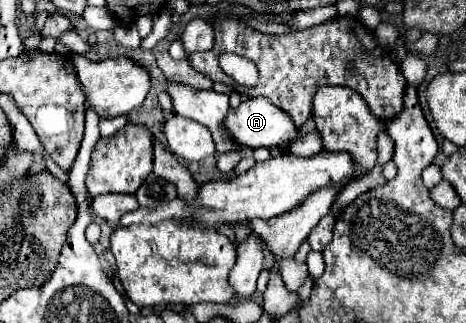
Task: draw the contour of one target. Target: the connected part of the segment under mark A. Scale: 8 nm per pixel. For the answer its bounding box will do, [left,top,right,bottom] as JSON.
[225,98,299,148]

